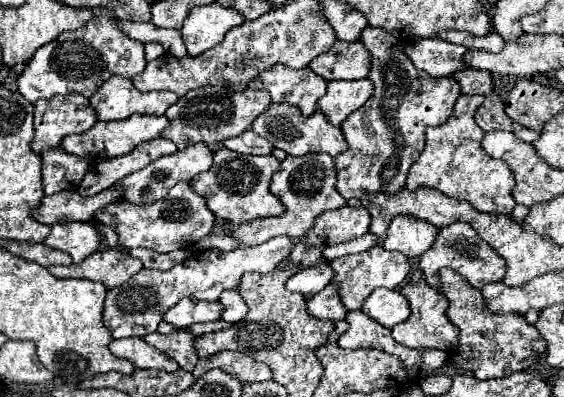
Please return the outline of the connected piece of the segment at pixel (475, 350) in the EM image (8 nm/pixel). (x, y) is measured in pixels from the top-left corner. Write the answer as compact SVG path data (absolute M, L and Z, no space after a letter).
M457 276L455 284L447 284L443 292L449 302L447 318L459 328L459 346L451 356L451 362L463 372L473 374L479 380L501 378L513 372L527 370L537 364L545 352L545 340L539 336L535 326L529 326L521 314L493 314L485 308L481 290L475 290Z

